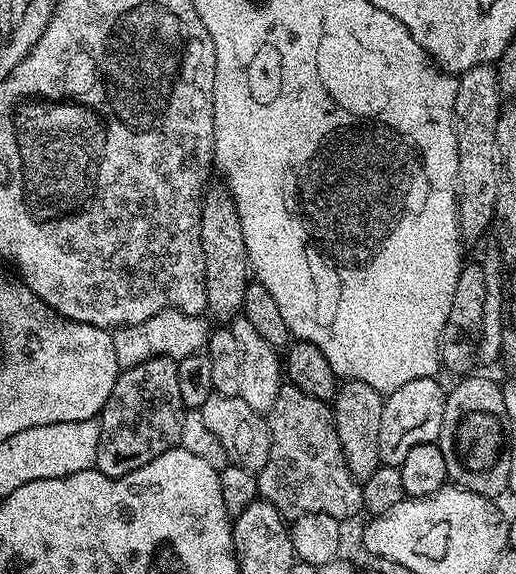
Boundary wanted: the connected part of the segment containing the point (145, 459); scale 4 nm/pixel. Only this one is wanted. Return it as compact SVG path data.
M156 357L120 373L97 419L99 443L94 469L110 478L120 478L179 446L185 407L177 384L178 367L178 361L172 358Z

